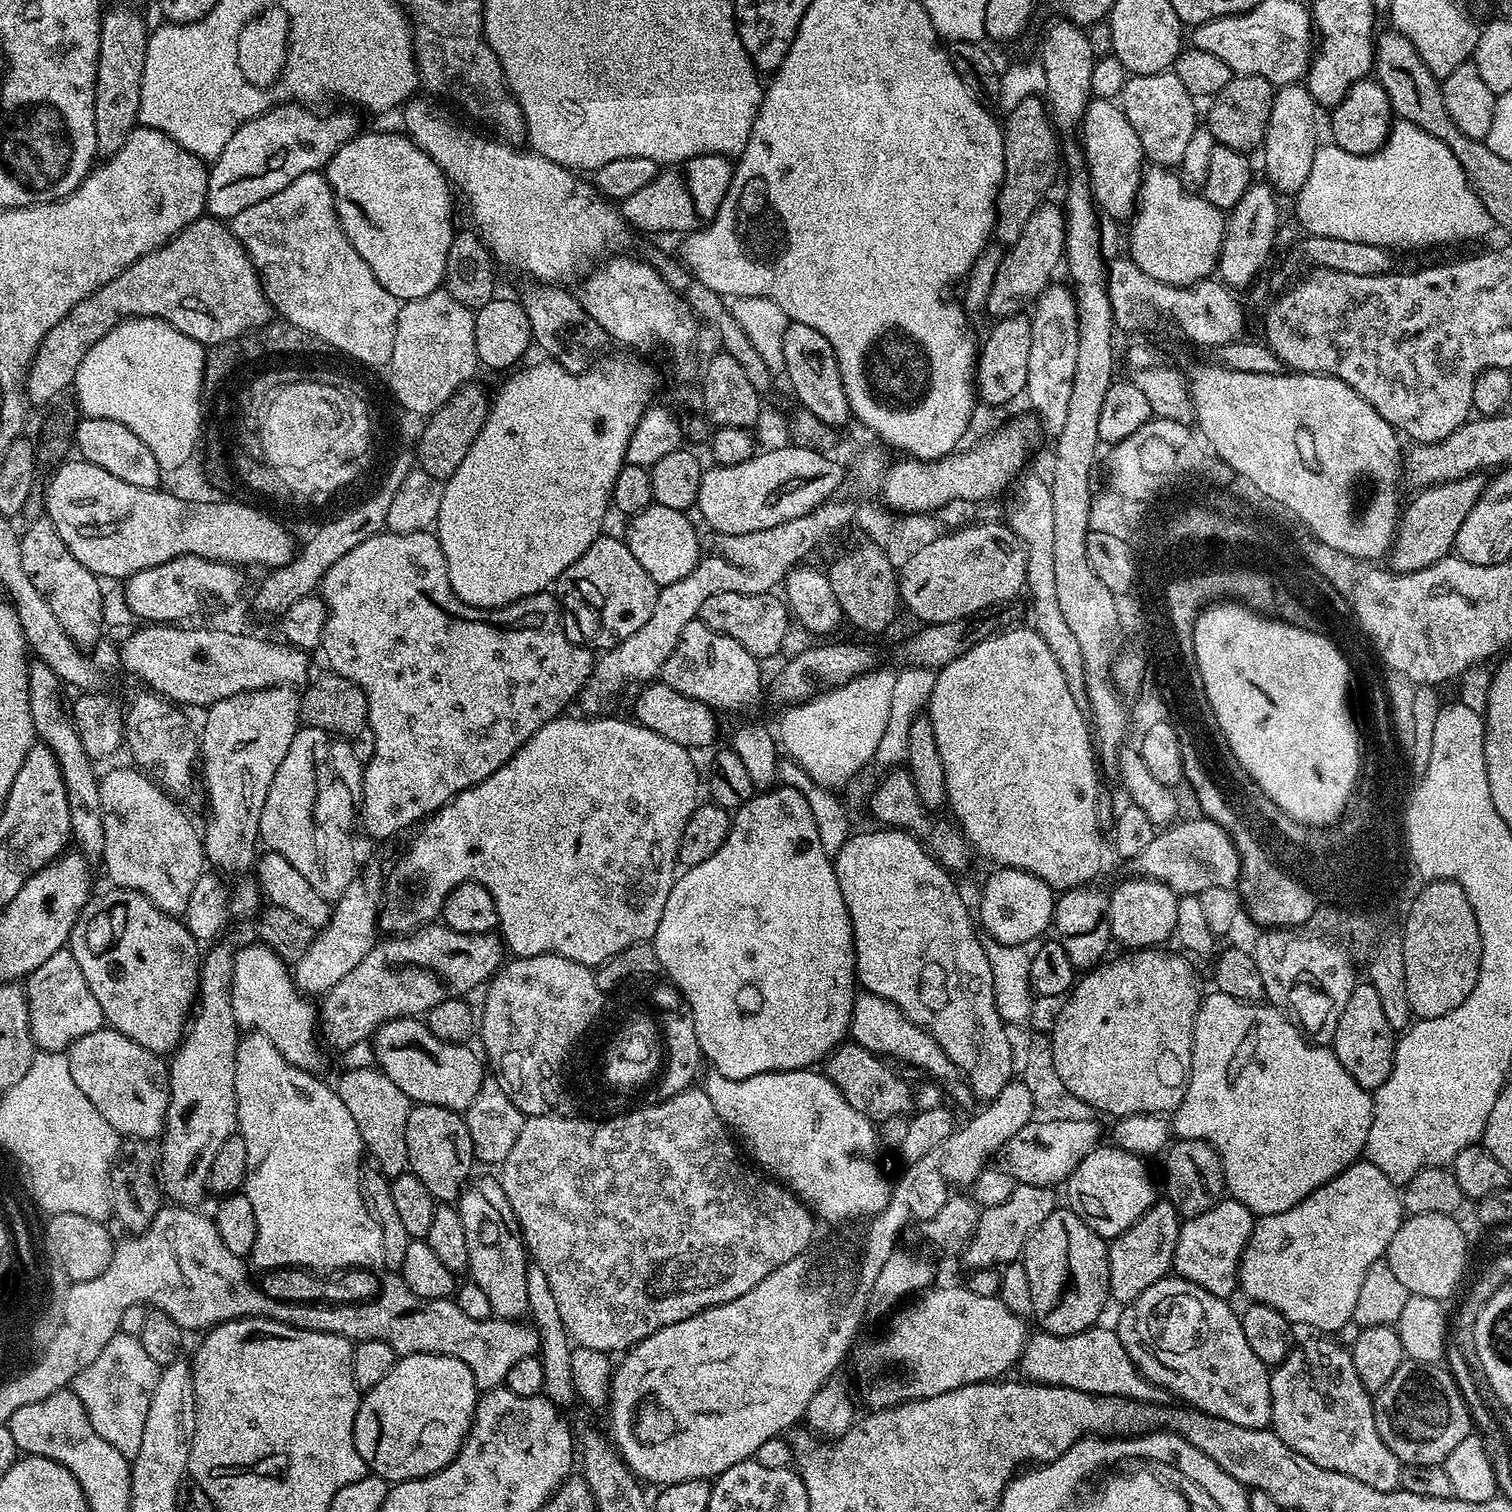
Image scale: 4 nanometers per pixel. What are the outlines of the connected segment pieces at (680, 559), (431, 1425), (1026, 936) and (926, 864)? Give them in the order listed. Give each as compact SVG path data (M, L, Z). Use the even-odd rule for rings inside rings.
M653 502L646 510L642 510L627 521L626 543L630 554L638 558L642 570L646 570L646 574L650 574L650 578L660 588L686 578L700 562L702 555L700 536L688 518L690 518L688 512L670 510L670 506Z
M415 1352L401 1356L396 1365L378 1382L378 1386L367 1389L361 1395L358 1414L354 1418L354 1446L362 1454L369 1473L378 1475L389 1482L421 1480L423 1476L442 1470L451 1460L456 1459L476 1413L478 1389L474 1374L466 1362L446 1354Z
M997 867L992 871L996 872L989 874L988 881L980 892L979 927L987 936L1003 944L1028 946L1031 940L1039 941L1047 928L1049 931L1054 920L1057 901L1054 890L1049 884L1042 882L1042 878L1026 870Z
M881 827L879 830L880 832L860 832L857 834L849 835L848 840L844 843L842 848L836 852L834 855L834 863L836 865L836 877L838 878L838 890L842 890L842 898L846 902L846 910L850 914L850 922L852 923L852 937L854 938L854 946L856 947L856 978L859 984L859 987L866 992L873 992L876 996L880 998L886 998L890 1002L894 1002L896 1006L900 1010L902 1010L902 1014L906 1014L906 1018L914 1023L917 1024L918 1027L923 1028L927 1031L930 1035L937 1040L938 1046L942 1048L942 1050L953 1060L954 1066L960 1068L961 1073L966 1074L966 1081L969 1087L972 1090L972 1095L976 1098L981 1098L984 1102L991 1102L995 1099L995 1097L1002 1091L1008 1084L1009 1081L1013 1079L1014 1071L1012 1068L1012 1060L1011 1060L1011 1052L1010 1046L1007 1045L1007 1042L1001 1038L995 1038L995 1040L984 1040L984 1028L995 1028L999 1029L1002 1024L1002 1019L1000 1020L1000 1016L1002 1017L1001 1009L998 1007L998 1000L997 1000L997 990L994 987L994 974L990 968L990 958L986 958L986 950L984 949L984 942L983 939L978 935L976 937L976 932L978 933L977 925L974 923L974 916L968 913L968 908L964 905L964 900L960 897L960 892L956 889L956 884L954 881L953 873L949 872L947 868L944 868L936 859L932 857L931 852L928 851L927 848L924 847L923 844L920 843L919 840L916 839L915 836L912 835L911 832L901 832L899 830L895 830L892 828Z

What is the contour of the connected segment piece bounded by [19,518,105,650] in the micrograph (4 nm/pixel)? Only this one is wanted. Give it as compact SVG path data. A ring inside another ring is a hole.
M36 518L32 524L19 537L22 550L22 566L26 574L36 584L36 589L46 598L50 610L54 612L54 618L58 618L58 626L66 633L77 648L92 650L100 640L100 628L105 627L102 618L102 587L101 577L96 576L62 542L58 530L54 530L54 522L46 518Z

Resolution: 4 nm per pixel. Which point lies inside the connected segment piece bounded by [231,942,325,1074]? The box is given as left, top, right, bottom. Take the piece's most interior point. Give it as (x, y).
(265, 999)

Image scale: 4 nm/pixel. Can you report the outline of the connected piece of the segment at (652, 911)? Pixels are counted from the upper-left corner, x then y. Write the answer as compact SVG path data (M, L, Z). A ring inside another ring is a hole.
M561 714L555 720L546 722L546 726L539 728L537 732L522 747L520 747L512 759L508 763L502 765L494 774L490 774L490 778L486 778L480 784L474 785L472 788L460 792L449 803L445 804L443 808L439 808L437 812L432 813L415 829L416 837L408 844L408 849L397 858L392 864L392 869L387 870L386 879L383 881L382 889L382 903L378 908L378 928L384 934L407 934L415 932L424 927L425 924L431 924L444 911L444 900L450 894L450 890L454 890L462 882L467 880L474 880L477 884L488 891L494 898L494 906L500 915L500 922L498 925L499 935L502 937L503 943L506 945L507 951L513 957L519 958L521 956L543 956L545 954L550 956L561 956L562 958L570 958L579 964L587 964L589 966L599 966L605 964L608 959L614 954L618 954L622 950L626 950L626 946L634 946L635 944L643 944L651 941L658 930L658 922L662 922L662 910L666 910L666 898L670 898L670 890L678 875L678 857L680 855L680 839L682 838L682 830L686 830L686 822L690 822L690 814L696 809L698 797L696 797L696 764L692 761L693 753L687 748L678 746L678 742L670 742L670 738L662 738L662 734L654 734L654 730L643 728L641 724L628 720L600 720L604 718L584 718L588 720L575 720L569 714Z

